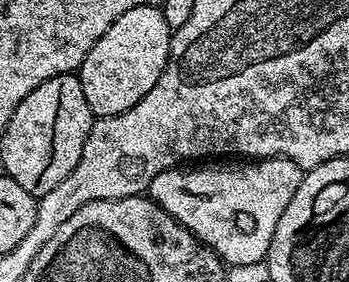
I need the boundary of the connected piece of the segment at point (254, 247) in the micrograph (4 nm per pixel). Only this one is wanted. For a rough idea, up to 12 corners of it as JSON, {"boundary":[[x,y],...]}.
{"boundary":[[286,158],[163,172],[148,197],[229,266],[269,257]]}

